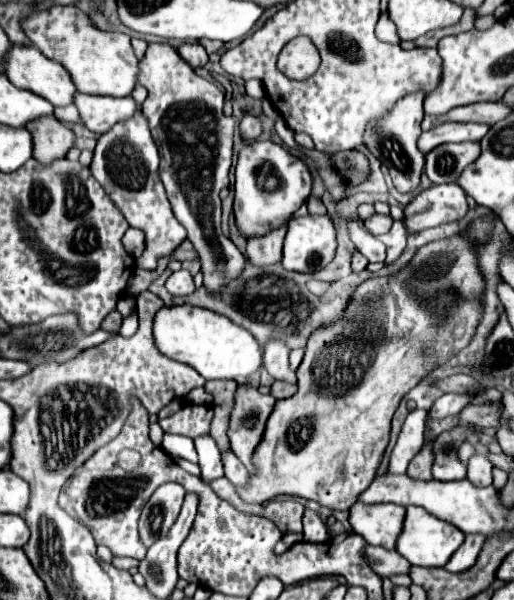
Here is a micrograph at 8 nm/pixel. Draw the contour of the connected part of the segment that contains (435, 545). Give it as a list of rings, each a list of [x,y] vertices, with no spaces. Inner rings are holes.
[[[410,506],[410,508],[406,508],[404,530],[402,530],[402,538],[398,538],[396,550],[412,566],[438,568],[438,566],[444,566],[450,560],[450,556],[460,548],[462,542],[464,542],[464,534],[456,526],[452,526],[452,524],[448,524],[448,522],[432,516],[430,512],[426,512],[420,506]]]

